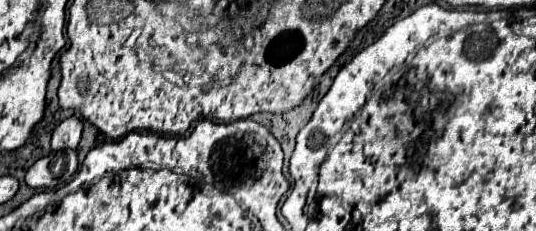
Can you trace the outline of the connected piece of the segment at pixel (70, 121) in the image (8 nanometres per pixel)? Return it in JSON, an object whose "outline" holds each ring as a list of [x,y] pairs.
{"outline":[[[71,116],[67,120],[63,120],[51,136],[51,150],[63,150],[63,148],[77,148],[79,140],[81,140],[81,120]]]}

